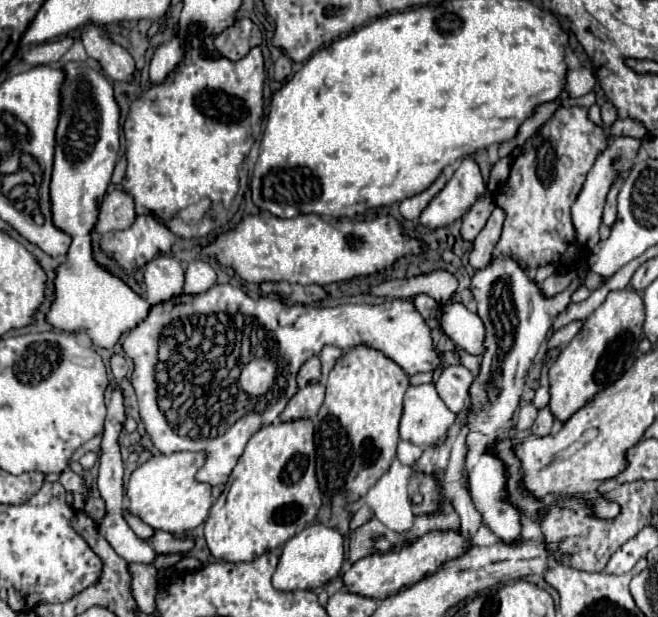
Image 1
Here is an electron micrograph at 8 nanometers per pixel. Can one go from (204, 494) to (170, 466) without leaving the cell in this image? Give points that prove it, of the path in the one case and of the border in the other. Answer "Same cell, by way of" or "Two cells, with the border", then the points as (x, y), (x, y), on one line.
Same cell, by way of (176, 493)

